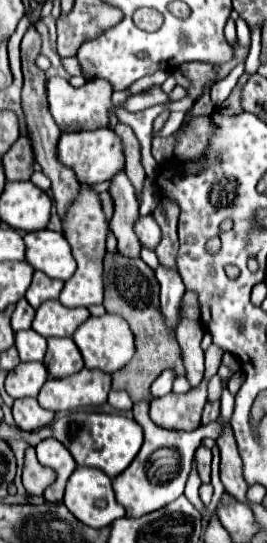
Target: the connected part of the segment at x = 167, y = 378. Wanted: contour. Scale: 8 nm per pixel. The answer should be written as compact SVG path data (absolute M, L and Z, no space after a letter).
M163 371L163 373L155 379L155 383L151 385L151 395L153 395L153 397L163 397L163 395L167 395L167 393L171 391L173 379L175 379L173 371Z

